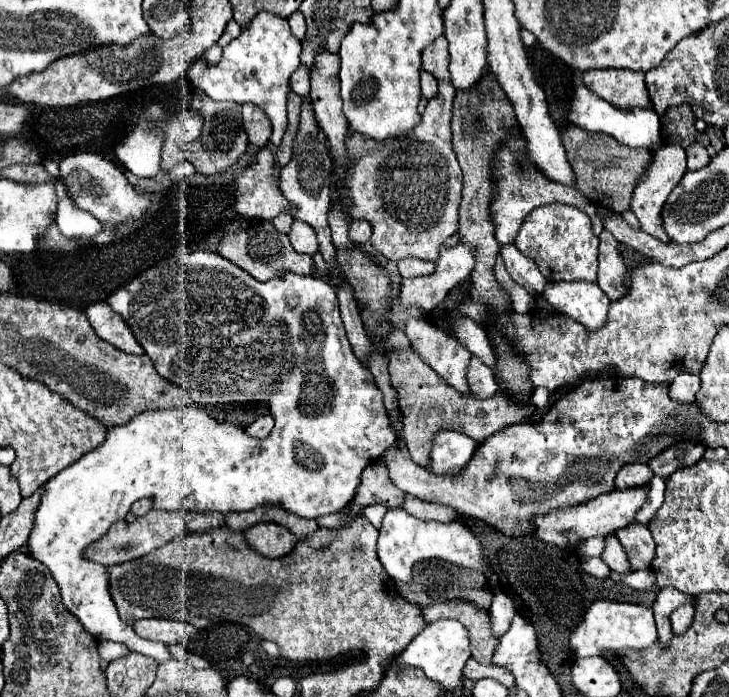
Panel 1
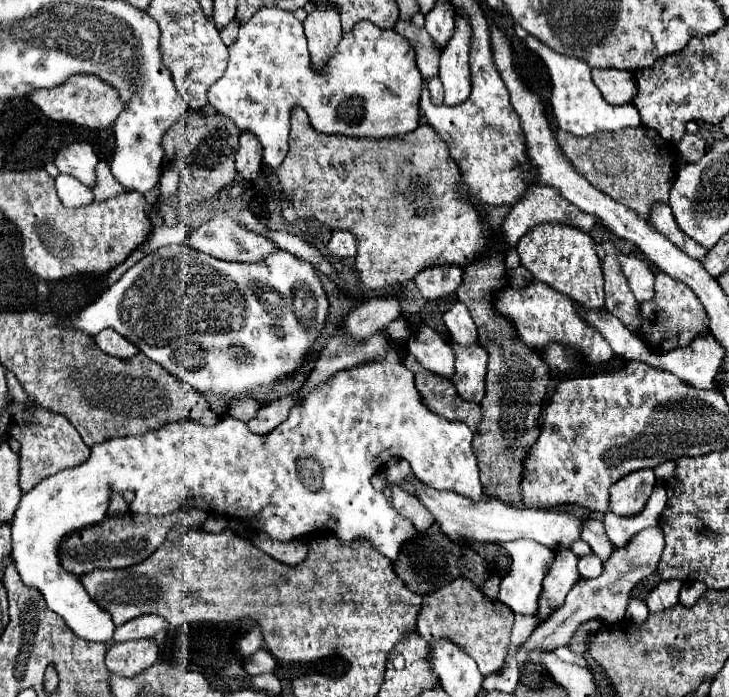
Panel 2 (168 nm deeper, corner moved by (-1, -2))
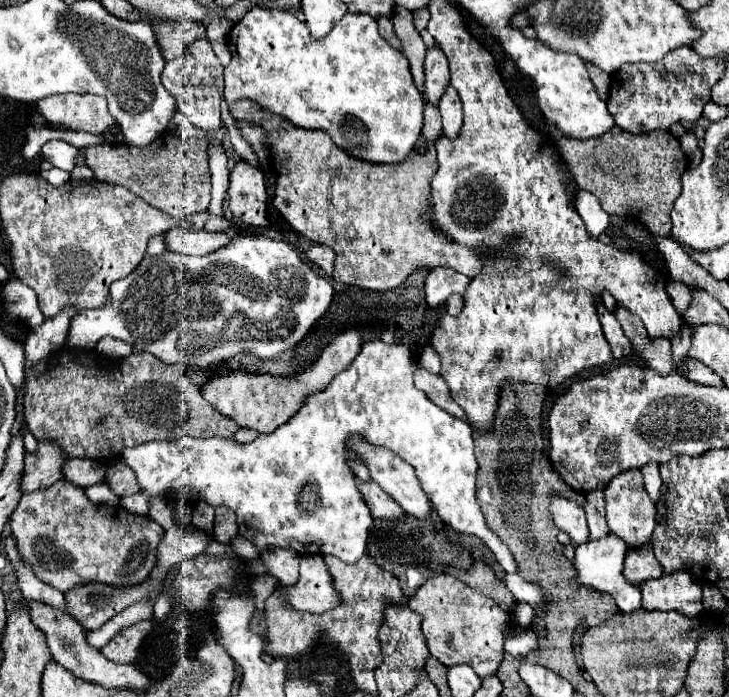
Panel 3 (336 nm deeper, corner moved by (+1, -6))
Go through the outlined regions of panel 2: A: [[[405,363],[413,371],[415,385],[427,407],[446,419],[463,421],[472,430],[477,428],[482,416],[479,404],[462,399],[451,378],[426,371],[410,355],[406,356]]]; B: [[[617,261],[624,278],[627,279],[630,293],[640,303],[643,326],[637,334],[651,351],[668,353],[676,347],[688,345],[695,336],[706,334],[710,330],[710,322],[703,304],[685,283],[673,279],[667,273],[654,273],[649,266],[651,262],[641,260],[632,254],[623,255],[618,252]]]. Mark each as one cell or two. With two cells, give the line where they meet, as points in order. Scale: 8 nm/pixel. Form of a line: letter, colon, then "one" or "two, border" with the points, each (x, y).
A: one
B: two, border (656, 273), (652, 297), (640, 304)

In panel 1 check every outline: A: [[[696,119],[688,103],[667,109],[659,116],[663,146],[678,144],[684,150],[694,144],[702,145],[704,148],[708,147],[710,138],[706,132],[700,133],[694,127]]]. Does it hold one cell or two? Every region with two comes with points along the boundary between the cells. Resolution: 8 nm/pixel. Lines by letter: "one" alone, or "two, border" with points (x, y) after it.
A: one

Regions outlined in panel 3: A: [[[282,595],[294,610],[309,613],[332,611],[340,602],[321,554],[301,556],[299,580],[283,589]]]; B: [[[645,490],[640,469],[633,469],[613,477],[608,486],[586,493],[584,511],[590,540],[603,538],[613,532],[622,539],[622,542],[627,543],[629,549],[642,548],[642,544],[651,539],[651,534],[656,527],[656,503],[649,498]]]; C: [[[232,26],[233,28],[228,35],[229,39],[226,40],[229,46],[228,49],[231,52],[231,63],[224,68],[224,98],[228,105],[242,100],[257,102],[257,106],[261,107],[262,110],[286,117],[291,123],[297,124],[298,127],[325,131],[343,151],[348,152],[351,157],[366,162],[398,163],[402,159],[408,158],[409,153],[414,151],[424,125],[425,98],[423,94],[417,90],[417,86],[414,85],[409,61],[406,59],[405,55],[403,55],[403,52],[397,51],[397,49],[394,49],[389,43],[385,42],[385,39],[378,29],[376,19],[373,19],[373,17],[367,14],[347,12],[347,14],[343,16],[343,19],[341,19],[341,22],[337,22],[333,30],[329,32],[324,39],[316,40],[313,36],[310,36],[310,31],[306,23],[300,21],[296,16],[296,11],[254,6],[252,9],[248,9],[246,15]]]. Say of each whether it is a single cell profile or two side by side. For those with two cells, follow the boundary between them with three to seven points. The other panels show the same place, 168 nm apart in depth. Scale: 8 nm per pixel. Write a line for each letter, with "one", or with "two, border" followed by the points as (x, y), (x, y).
A: one
B: two, border (604, 488), (604, 518), (610, 531)
C: one

